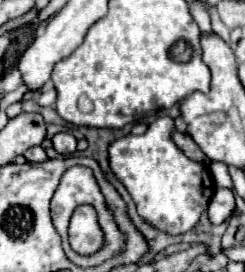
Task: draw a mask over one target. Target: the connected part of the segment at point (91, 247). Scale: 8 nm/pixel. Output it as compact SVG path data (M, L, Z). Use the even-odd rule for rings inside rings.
M96 212L74 214L70 220L70 246L80 254L92 254L102 244L102 232L96 224Z

